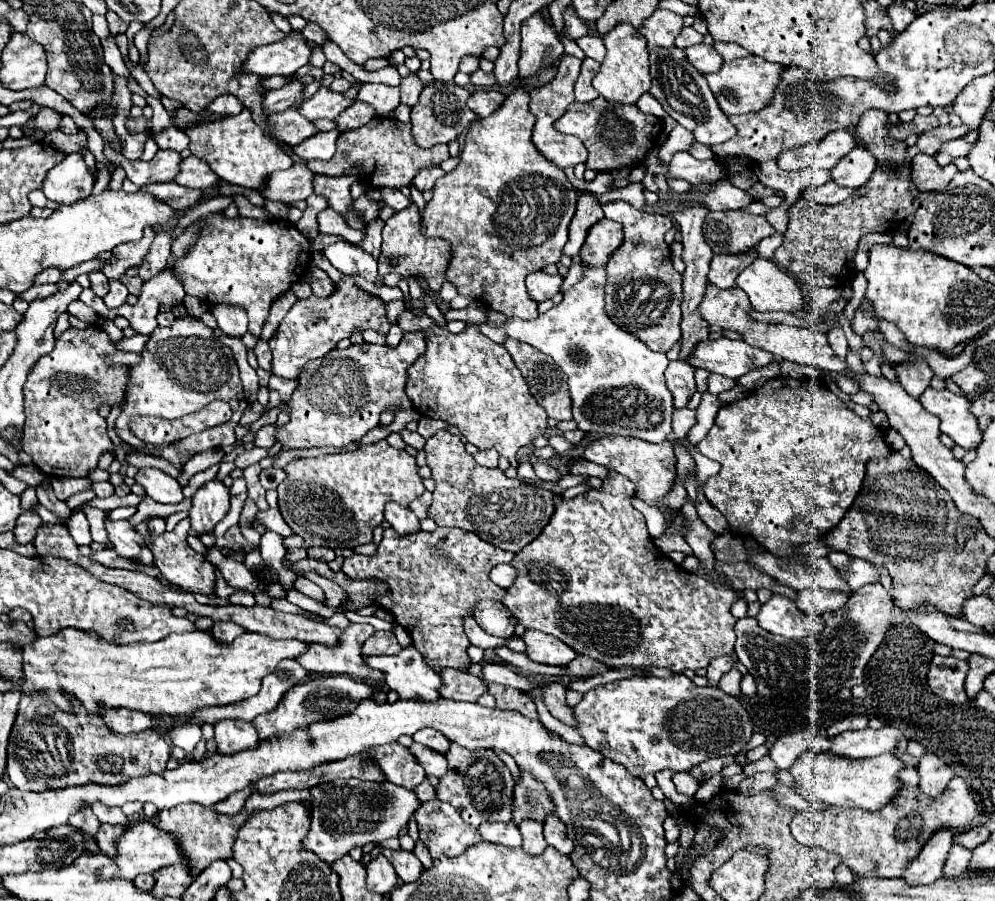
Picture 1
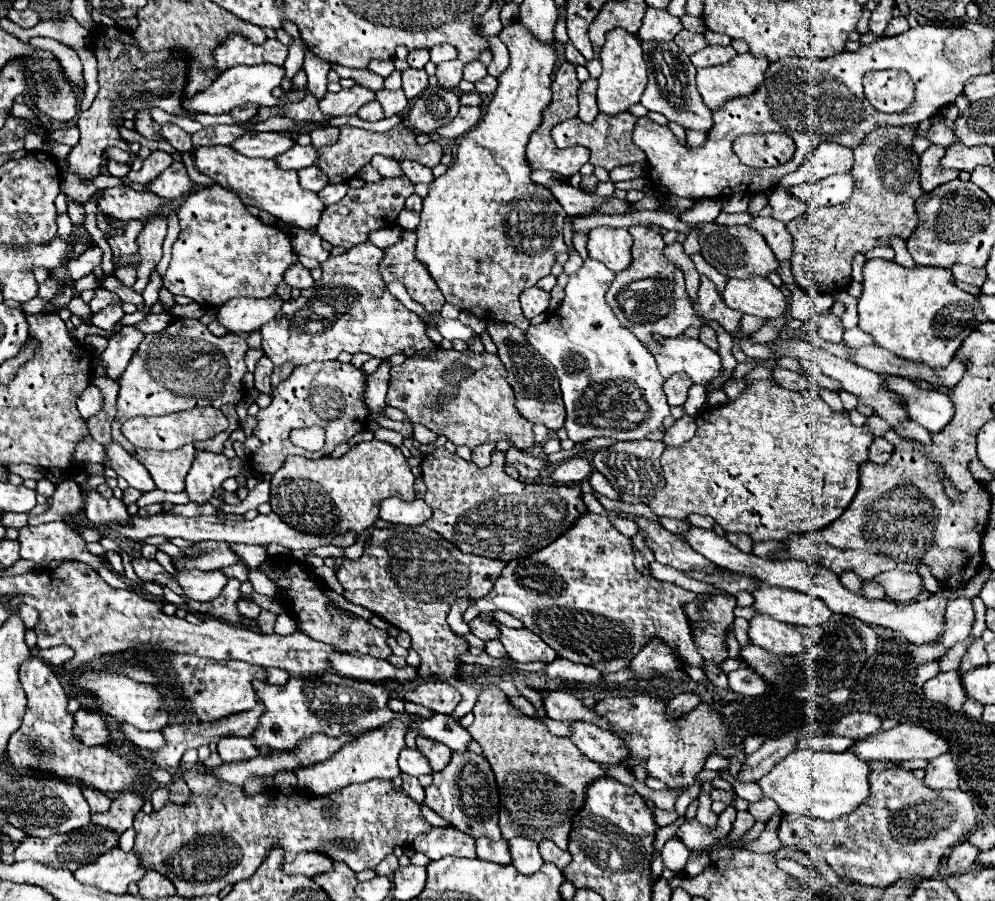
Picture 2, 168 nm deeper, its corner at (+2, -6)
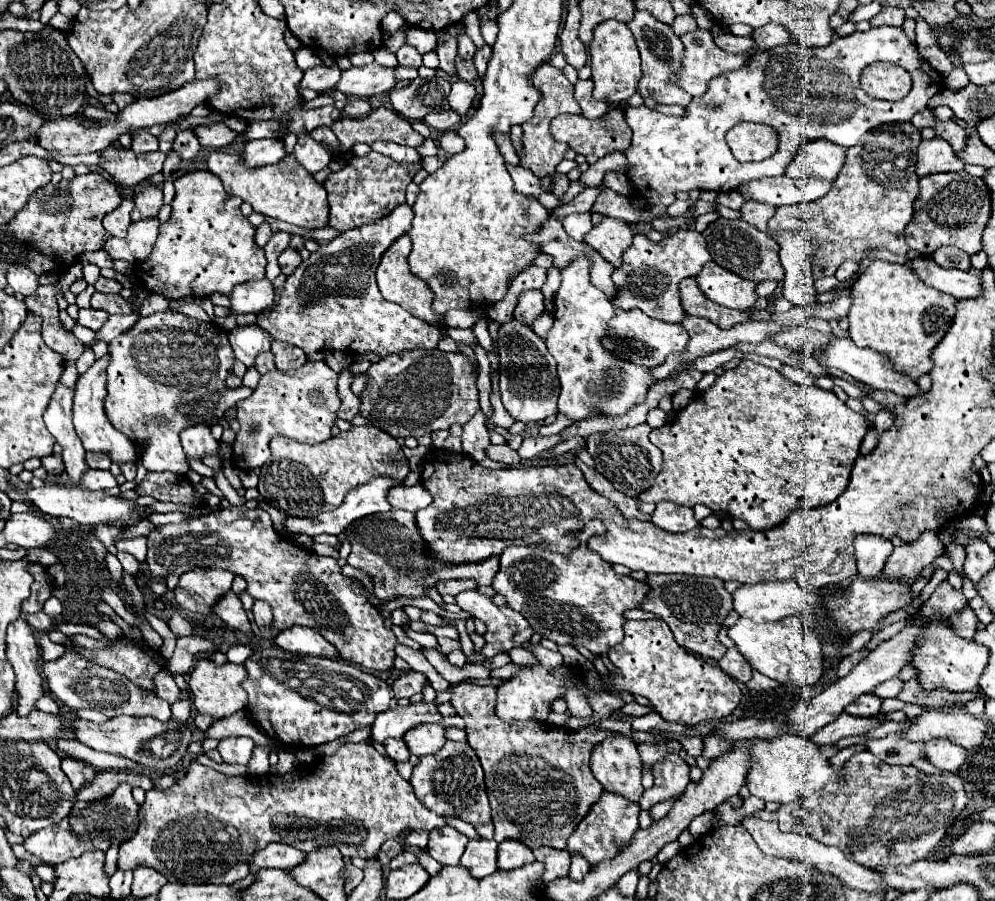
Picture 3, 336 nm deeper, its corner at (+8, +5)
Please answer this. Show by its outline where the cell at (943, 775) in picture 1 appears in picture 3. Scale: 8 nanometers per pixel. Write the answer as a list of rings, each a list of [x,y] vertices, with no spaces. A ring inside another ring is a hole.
[[[927,741],[925,751],[929,755],[931,765],[935,765],[939,771],[957,771],[965,763],[965,749],[951,741]]]

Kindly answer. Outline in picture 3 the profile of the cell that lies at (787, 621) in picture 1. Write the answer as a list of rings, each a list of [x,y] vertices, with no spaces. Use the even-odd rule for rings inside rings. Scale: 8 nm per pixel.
[[[791,615],[775,623],[755,623],[749,619],[739,619],[727,631],[727,635],[733,639],[739,653],[747,659],[753,671],[759,671],[787,687],[813,687],[821,679],[823,653],[817,633],[807,631],[803,619],[803,615]]]

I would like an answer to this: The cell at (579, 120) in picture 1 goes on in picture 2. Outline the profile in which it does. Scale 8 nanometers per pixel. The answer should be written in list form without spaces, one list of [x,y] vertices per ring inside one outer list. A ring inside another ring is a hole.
[[[599,112],[597,118],[593,120],[593,124],[585,124],[579,118],[563,120],[561,124],[557,124],[551,130],[551,136],[553,136],[557,148],[567,148],[567,146],[573,146],[573,144],[581,144],[581,146],[589,148],[589,152],[591,152],[591,160],[589,162],[595,168],[601,166],[605,170],[613,170],[617,166],[627,166],[627,164],[643,162],[643,158],[645,158],[645,154],[641,152],[641,148],[637,148],[633,144],[633,128],[635,128],[635,122],[637,122],[637,116],[633,116],[631,112],[619,112],[615,116],[609,116],[609,114]]]

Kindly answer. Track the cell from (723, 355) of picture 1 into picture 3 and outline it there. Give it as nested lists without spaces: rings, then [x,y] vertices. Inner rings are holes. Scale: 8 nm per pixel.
[[[615,309],[615,317],[611,321],[611,337],[605,337],[603,347],[611,349],[615,357],[625,357],[625,361],[631,361],[635,365],[657,367],[665,361],[667,355],[675,351],[683,351],[687,341],[689,341],[689,335],[683,329],[683,325],[673,325],[673,323],[659,321],[659,319],[651,319],[639,309],[629,309],[629,311]]]

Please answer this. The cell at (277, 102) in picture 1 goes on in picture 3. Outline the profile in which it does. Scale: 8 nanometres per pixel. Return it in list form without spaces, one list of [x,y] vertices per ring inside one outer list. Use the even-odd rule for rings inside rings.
[[[191,129],[179,131],[179,135],[177,135],[177,139],[173,141],[173,147],[171,147],[171,151],[179,153],[179,157],[181,157],[183,161],[193,159],[193,157],[199,153],[199,149],[201,149],[201,147],[199,147],[199,141],[197,141],[197,137],[193,135]]]

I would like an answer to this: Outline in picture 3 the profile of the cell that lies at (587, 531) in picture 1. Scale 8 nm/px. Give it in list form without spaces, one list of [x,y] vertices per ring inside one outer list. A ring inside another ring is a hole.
[[[597,519],[589,521],[585,525],[585,529],[577,535],[581,545],[567,559],[559,553],[537,549],[535,545],[507,547],[501,555],[501,569],[493,579],[493,589],[499,595],[503,595],[507,599],[507,605],[511,609],[515,609],[517,613],[521,613],[541,637],[547,637],[547,639],[555,641],[557,645],[583,645],[585,649],[589,649],[595,655],[607,653],[615,643],[619,643],[623,639],[623,629],[621,629],[621,625],[625,621],[623,611],[639,607],[645,601],[649,587],[645,581],[635,581],[627,575],[617,575],[607,561],[603,561],[597,553],[593,553],[585,547],[585,541],[589,537],[603,535],[603,531],[605,529]]]

